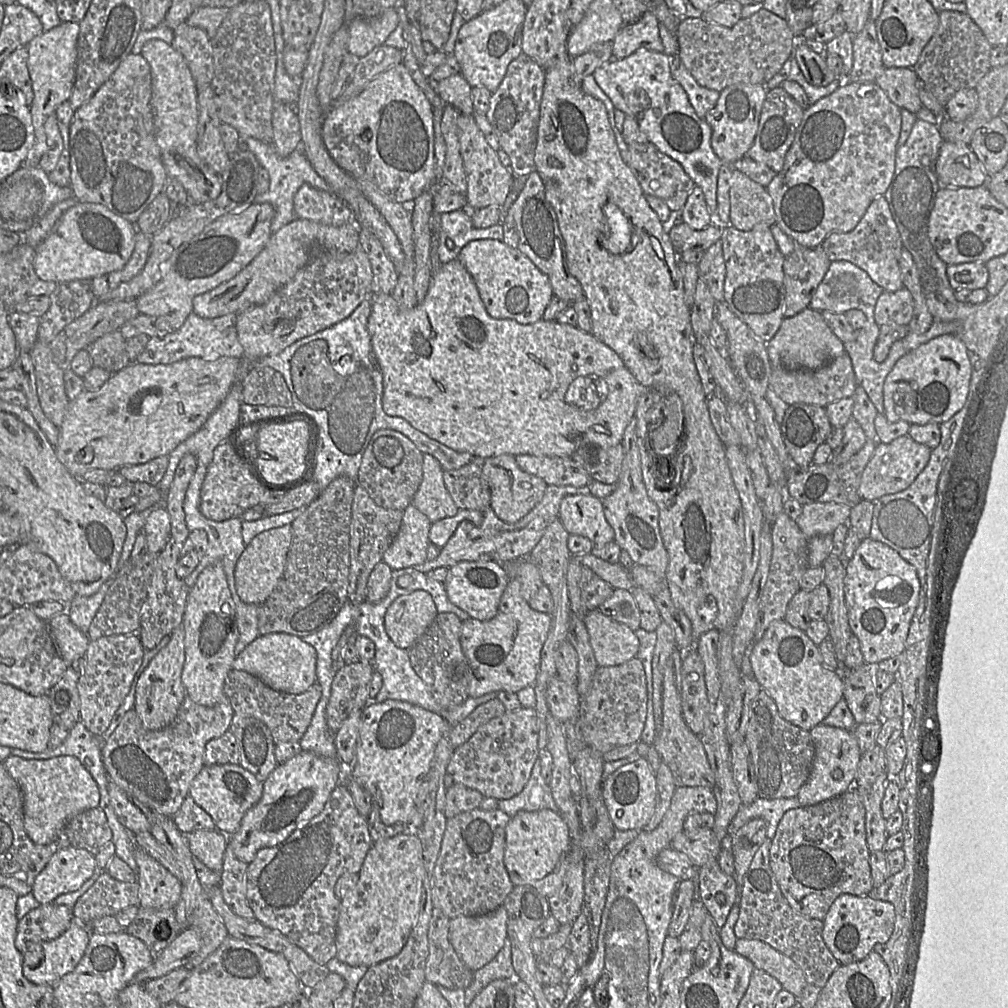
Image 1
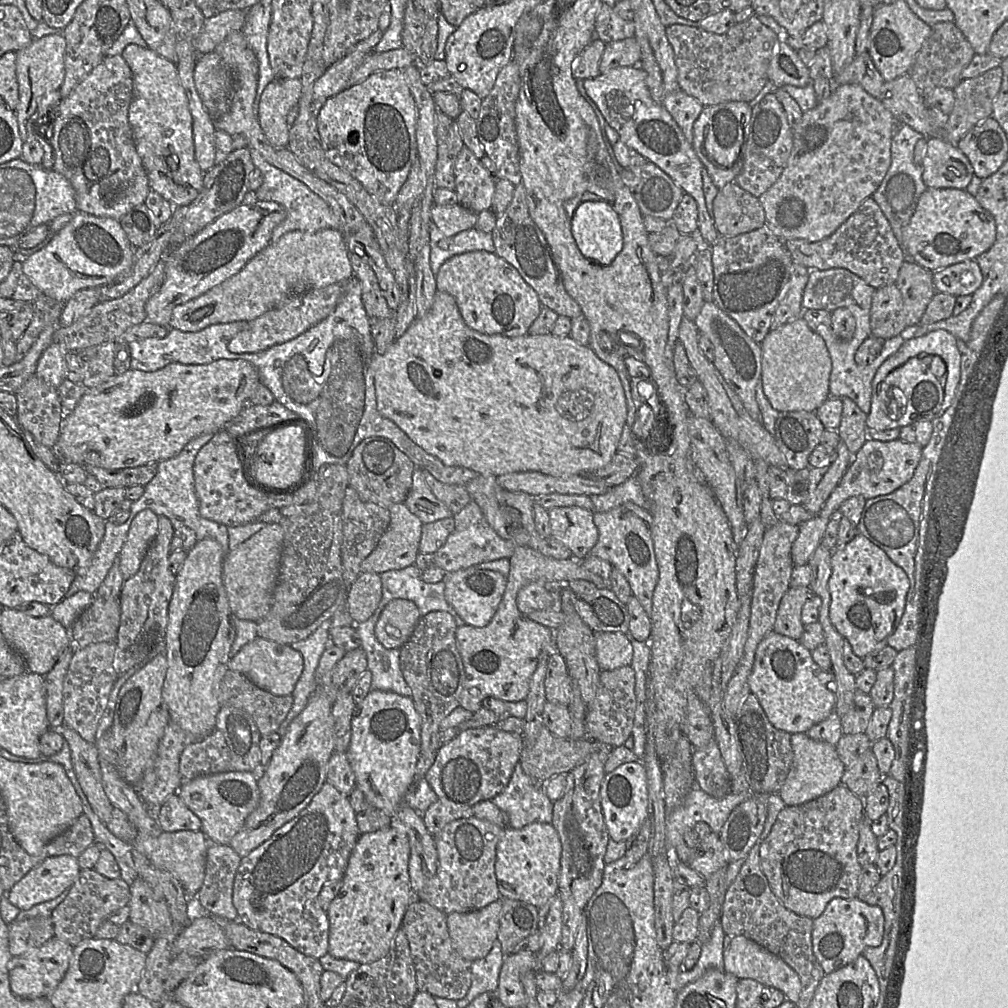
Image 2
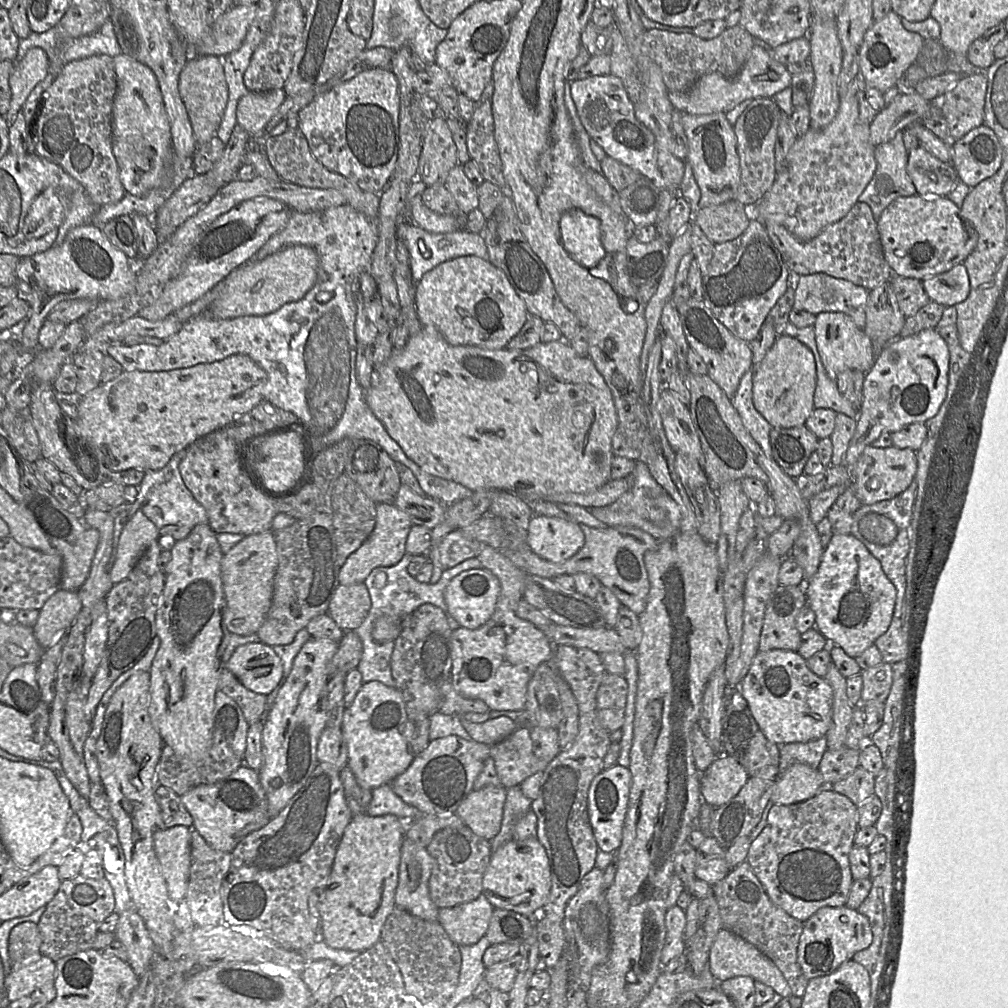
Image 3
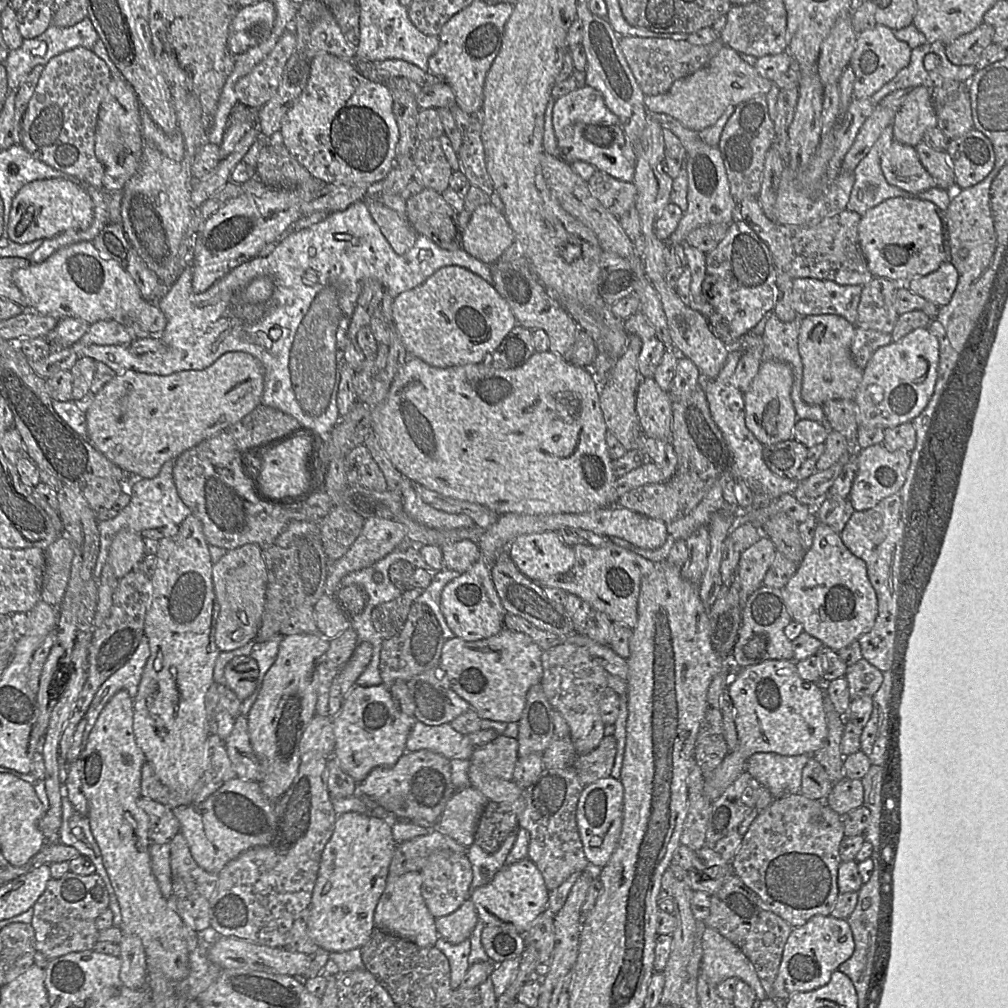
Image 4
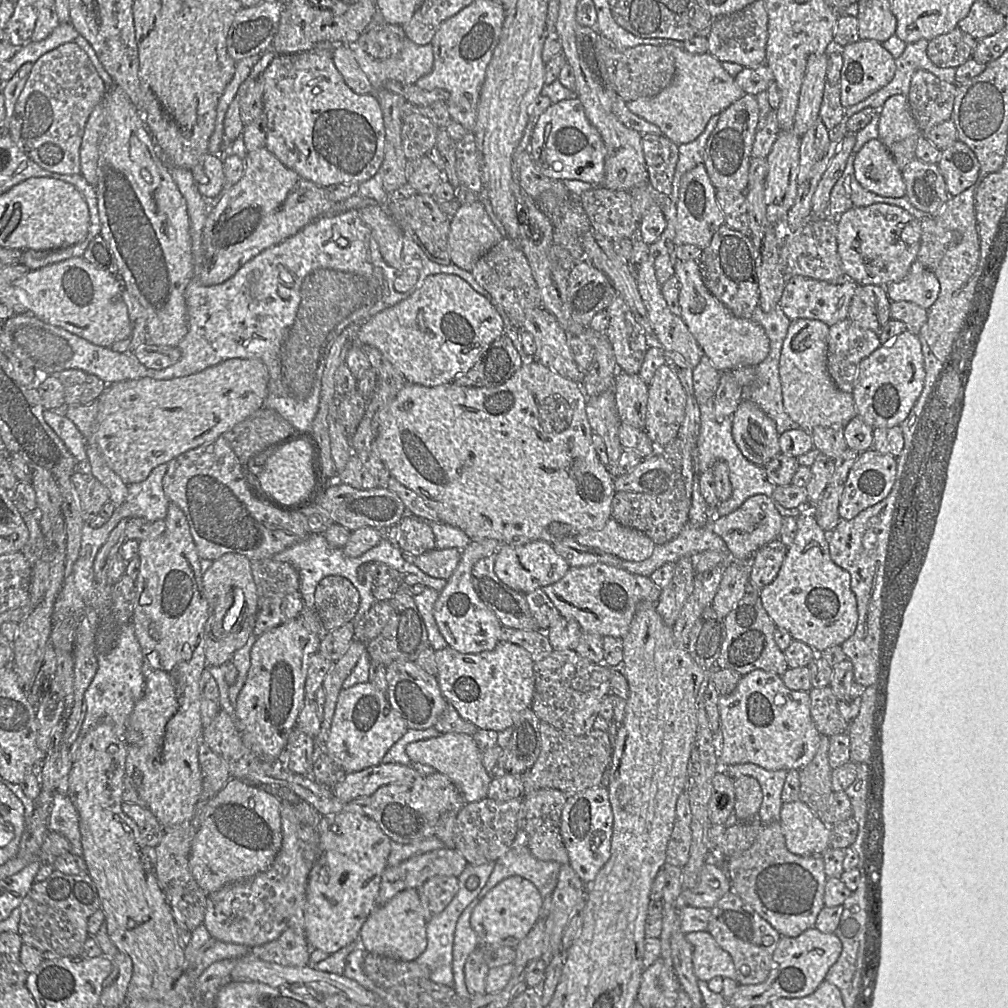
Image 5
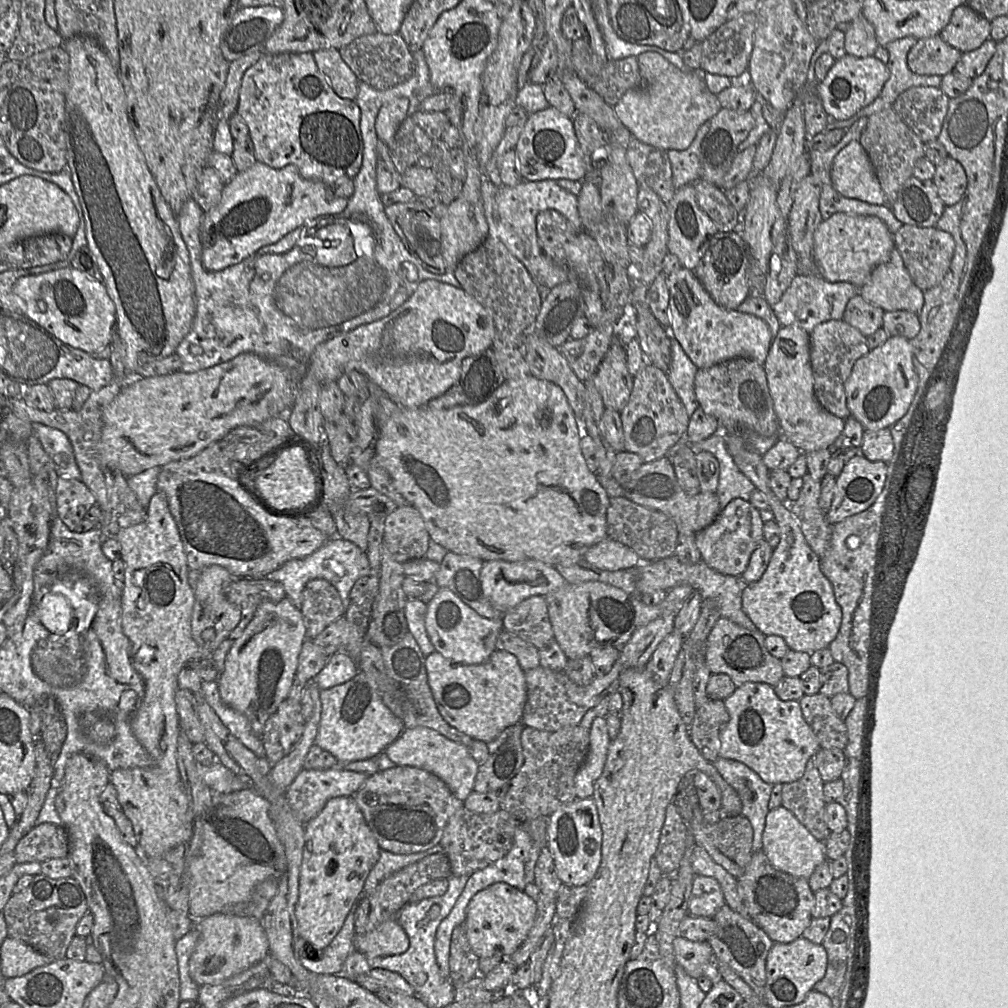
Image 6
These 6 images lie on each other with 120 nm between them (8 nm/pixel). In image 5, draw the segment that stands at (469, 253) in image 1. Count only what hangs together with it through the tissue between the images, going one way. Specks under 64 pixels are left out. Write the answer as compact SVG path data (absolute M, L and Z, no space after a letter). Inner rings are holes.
M435 274L428 276L424 280L423 285L408 298L385 309L384 311L370 318L368 321L364 322L360 326L357 333L356 344L360 346L373 346L377 348L383 354L383 356L402 373L407 383L432 387L452 382L458 375L466 373L471 367L474 366L480 356L489 348L489 346L504 333L504 320L490 299L476 292L468 282L459 276L453 274Z

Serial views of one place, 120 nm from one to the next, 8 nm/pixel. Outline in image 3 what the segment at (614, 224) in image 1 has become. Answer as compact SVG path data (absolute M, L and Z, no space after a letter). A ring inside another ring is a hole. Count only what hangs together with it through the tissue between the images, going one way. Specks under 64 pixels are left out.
M580 209L567 211L560 220L561 238L573 258L597 265L605 256L601 242L601 222Z

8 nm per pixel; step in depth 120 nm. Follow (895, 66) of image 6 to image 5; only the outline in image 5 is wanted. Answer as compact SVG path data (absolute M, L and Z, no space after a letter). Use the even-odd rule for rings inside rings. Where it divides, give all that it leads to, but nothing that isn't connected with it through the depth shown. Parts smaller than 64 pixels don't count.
M921 39L908 43L903 53L896 59L896 71L892 80L883 88L864 99L863 101L845 110L844 120L866 109L880 109L892 96L907 95L913 75L920 70L934 74L942 81L953 83L956 68L941 68L935 66L927 56L929 40Z

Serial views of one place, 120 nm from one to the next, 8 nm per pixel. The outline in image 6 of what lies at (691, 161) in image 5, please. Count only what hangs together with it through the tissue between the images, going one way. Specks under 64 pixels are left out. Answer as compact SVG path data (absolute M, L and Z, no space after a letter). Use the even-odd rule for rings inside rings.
M710 119L698 129L693 141L684 150L668 150L667 155L672 167L673 186L685 186L701 180L700 149L701 142L710 128Z

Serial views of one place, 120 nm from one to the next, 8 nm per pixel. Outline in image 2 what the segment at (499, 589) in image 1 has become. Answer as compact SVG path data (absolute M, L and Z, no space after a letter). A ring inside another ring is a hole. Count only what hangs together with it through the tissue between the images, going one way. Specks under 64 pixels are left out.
M471 566L447 573L444 578L446 601L454 608L465 624L486 626L494 616L506 587L506 577L501 573Z

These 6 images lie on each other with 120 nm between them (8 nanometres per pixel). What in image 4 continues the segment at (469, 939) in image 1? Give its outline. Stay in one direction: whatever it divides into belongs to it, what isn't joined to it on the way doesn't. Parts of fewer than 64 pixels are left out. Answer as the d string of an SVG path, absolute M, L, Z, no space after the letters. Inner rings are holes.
M471 899L466 900L454 912L435 919L439 937L451 944L468 940L479 922L477 911Z

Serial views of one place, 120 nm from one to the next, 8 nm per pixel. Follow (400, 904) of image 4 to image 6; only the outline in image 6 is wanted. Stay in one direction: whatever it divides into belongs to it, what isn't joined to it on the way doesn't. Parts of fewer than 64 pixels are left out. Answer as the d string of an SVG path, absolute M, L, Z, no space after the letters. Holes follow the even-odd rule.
M394 917L378 924L365 934L355 934L354 946L366 957L402 954L409 948L410 941L402 926Z

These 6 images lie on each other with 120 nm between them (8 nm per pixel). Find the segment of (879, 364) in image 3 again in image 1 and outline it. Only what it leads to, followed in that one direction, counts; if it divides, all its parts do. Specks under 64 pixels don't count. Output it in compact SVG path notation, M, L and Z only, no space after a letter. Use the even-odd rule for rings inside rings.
M943 334L907 352L894 365L883 385L884 415L890 422L906 421L910 425L941 424L963 408L972 377L972 365L965 344L952 334Z

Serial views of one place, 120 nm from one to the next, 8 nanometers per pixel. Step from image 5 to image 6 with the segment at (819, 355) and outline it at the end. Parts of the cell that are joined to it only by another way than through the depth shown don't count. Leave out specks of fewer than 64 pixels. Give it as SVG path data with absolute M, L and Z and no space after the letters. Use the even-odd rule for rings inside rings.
M782 326L772 340L763 364L774 411L780 426L780 438L791 442L804 454L833 448L845 424L845 419L823 408L814 394L809 334L798 326Z

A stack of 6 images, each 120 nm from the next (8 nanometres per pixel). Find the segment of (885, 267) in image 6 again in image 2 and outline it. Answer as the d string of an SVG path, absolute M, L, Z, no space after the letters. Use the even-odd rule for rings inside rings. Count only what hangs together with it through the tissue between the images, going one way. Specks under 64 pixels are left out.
M966 260L933 273L936 292L954 296L972 295L982 284L983 275L976 260Z

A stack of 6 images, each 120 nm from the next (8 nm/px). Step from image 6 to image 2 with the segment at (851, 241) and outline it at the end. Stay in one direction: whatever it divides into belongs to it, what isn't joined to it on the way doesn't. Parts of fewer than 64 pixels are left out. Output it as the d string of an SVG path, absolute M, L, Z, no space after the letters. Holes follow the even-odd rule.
M928 188L920 196L911 220L903 231L902 250L905 260L911 260L927 270L936 272L959 262L975 260L977 256L991 248L995 239L994 217L979 204L975 196L963 189Z

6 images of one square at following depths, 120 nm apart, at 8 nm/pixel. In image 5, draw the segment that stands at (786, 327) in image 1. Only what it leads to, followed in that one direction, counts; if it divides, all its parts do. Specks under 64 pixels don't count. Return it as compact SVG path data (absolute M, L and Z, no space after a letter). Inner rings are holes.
M743 400L734 413L733 439L742 454L764 467L780 453L776 424L755 402Z

